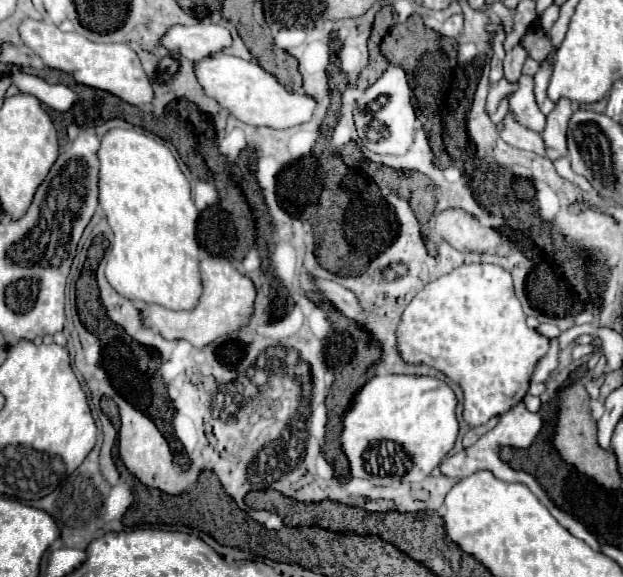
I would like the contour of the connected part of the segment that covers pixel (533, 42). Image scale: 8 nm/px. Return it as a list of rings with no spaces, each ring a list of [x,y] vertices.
[[[531,29],[529,35],[525,37],[525,47],[527,47],[529,57],[533,57],[535,61],[543,61],[551,51],[551,41],[549,39],[541,39],[537,35],[537,29]]]

